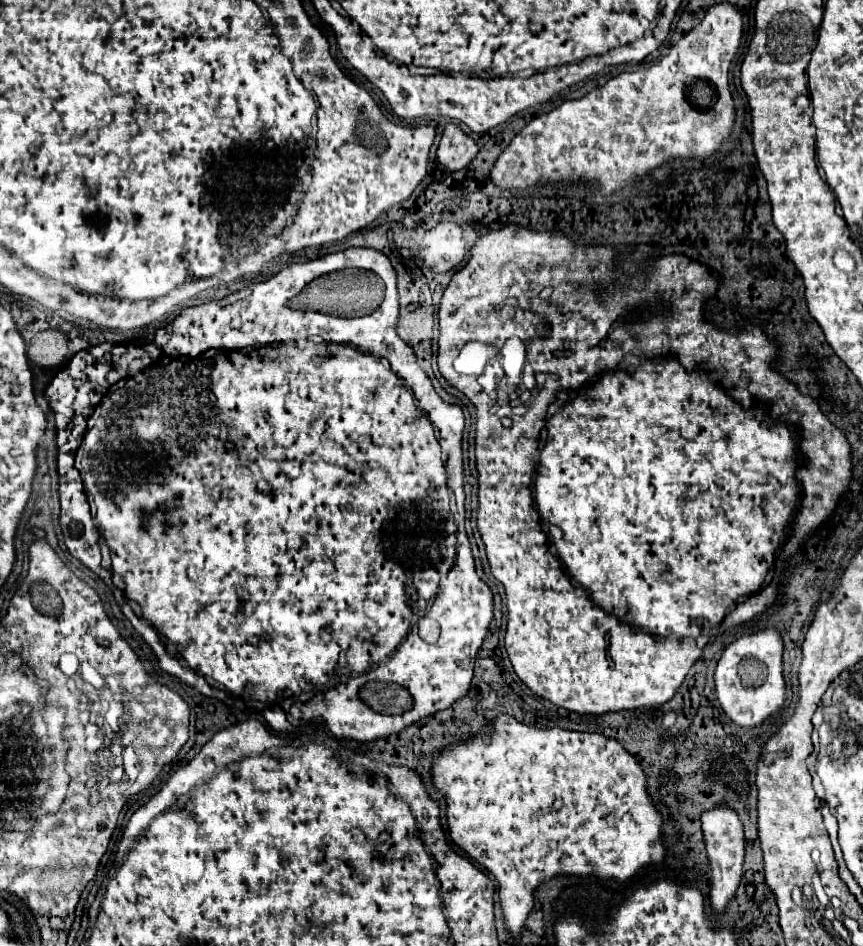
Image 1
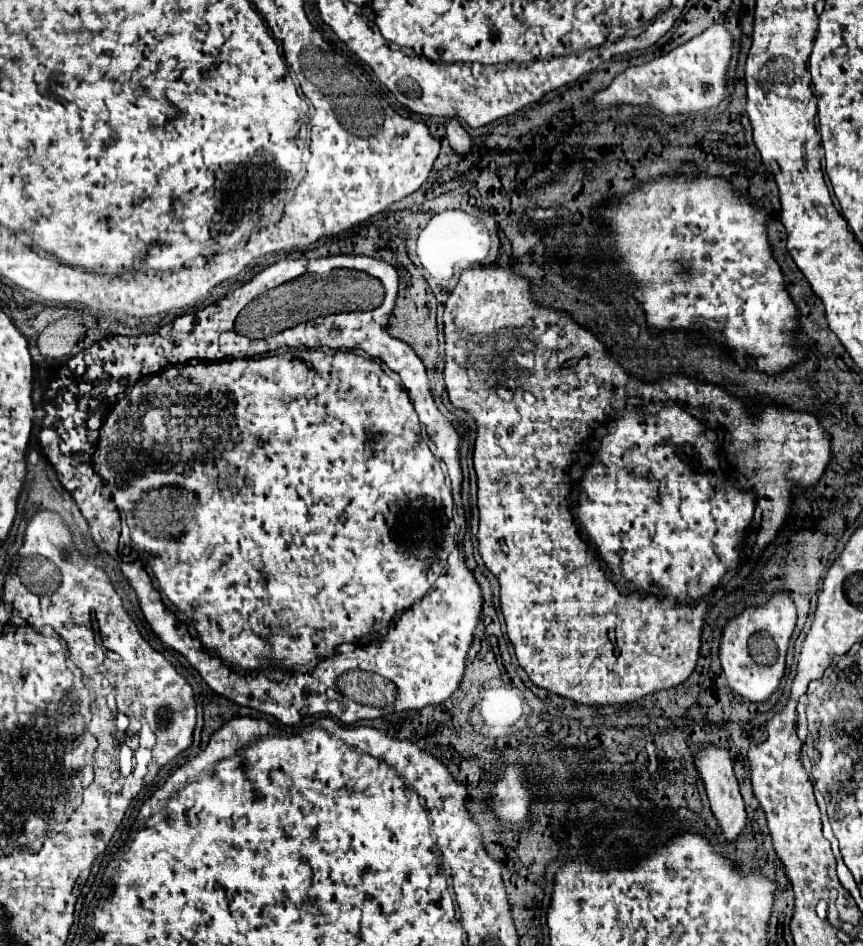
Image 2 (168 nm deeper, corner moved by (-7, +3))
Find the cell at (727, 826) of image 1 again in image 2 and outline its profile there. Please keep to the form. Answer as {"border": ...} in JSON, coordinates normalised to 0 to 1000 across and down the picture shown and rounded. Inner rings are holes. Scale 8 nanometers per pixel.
{"border":[[[817,790],[805,798],[805,811],[810,813],[817,834],[819,834],[819,842],[824,849],[824,857],[835,874],[835,881],[840,885],[840,889],[852,891],[854,885],[859,883],[859,878],[866,872],[866,859],[863,859],[863,851],[861,851],[861,842],[856,838],[856,830],[854,823],[849,819],[849,809],[845,802],[845,796],[838,792],[829,792],[829,790]]]}

